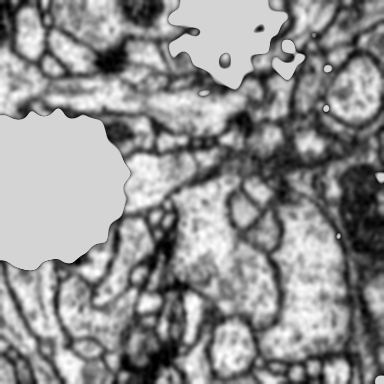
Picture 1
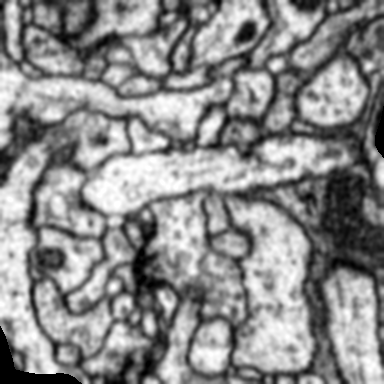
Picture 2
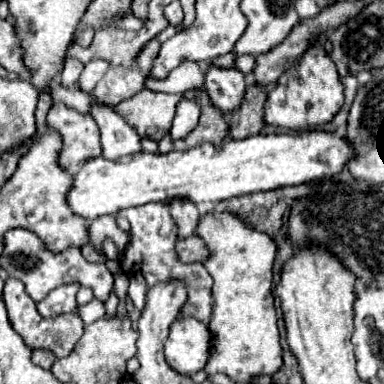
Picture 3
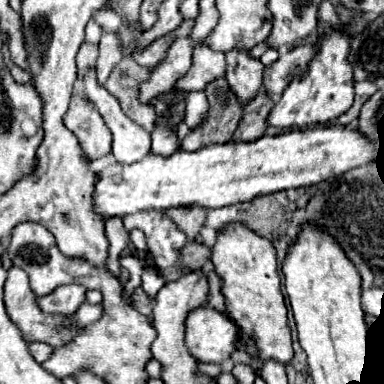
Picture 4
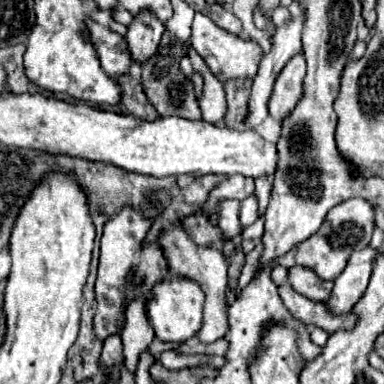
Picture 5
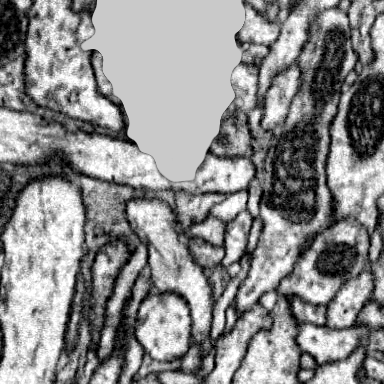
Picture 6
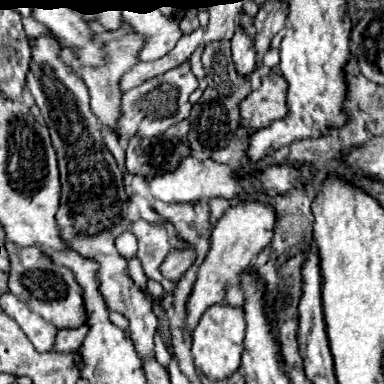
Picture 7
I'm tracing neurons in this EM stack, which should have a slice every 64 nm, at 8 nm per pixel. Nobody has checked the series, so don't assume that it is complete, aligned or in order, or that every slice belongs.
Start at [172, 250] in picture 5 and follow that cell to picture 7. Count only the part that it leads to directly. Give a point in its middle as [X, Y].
[246, 229]

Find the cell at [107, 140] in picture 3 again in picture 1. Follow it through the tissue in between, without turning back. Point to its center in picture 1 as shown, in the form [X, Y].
[166, 142]

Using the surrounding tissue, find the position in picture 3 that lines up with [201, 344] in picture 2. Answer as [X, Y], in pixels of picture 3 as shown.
[174, 349]

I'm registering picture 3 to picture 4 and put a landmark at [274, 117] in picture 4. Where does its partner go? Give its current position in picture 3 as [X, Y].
[261, 115]

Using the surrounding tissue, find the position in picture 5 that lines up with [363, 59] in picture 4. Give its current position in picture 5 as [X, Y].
[19, 23]

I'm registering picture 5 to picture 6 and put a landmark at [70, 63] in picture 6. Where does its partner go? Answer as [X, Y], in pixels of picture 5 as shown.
[77, 43]

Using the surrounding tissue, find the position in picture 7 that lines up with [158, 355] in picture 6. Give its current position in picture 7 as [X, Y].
[223, 377]

